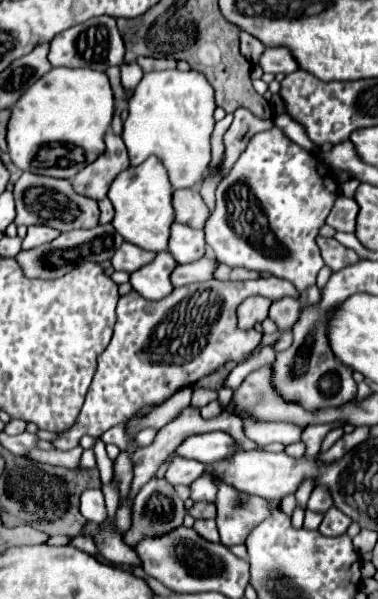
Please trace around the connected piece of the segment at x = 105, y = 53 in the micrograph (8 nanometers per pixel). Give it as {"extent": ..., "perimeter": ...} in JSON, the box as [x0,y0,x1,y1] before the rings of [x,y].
{"extent":[50,16,124,72],"perimeter":[[[98,16],[98,18],[90,18],[84,24],[72,26],[68,30],[64,30],[60,36],[56,36],[50,42],[50,62],[52,66],[66,66],[66,68],[92,68],[92,70],[100,70],[106,72],[110,66],[118,66],[124,62],[124,42],[122,36],[118,32],[116,26],[116,18],[112,16]]]}

